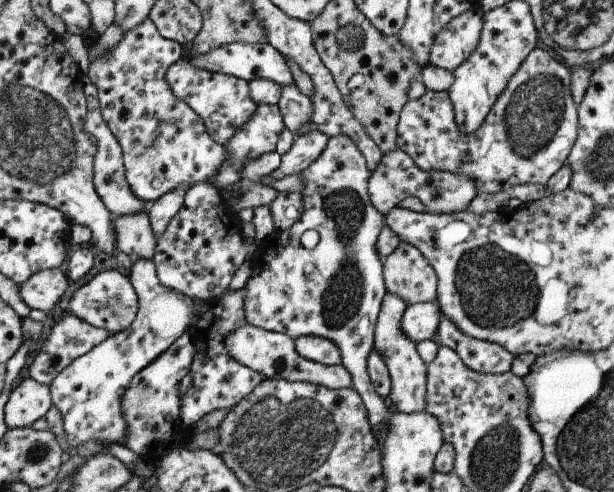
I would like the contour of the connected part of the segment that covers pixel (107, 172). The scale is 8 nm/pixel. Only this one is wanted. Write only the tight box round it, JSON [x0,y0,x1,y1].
[83,80,147,216]

